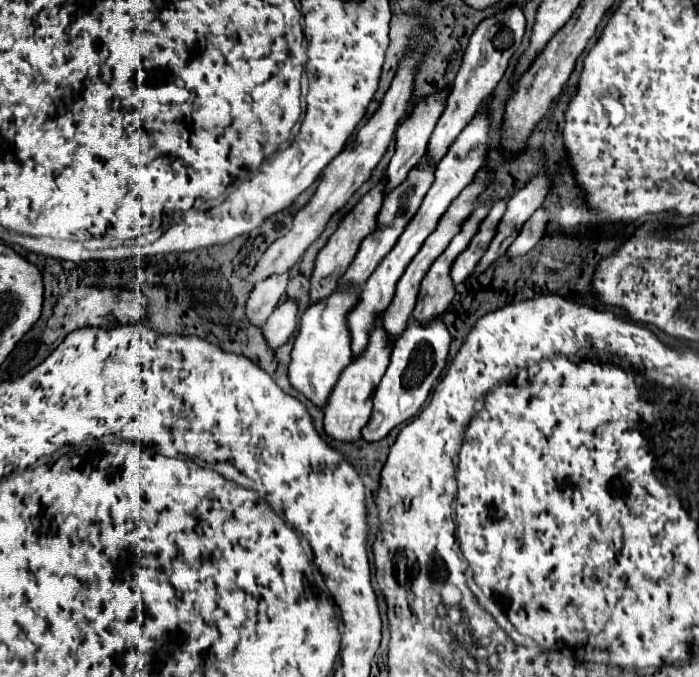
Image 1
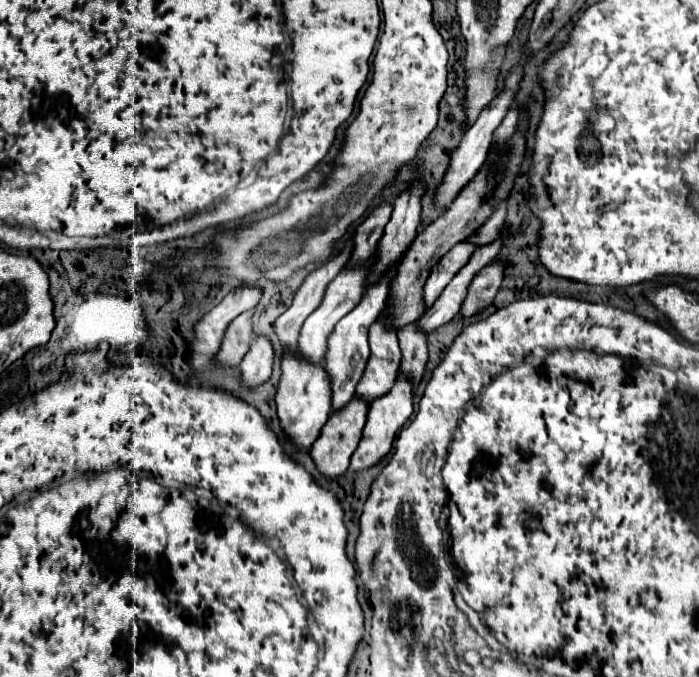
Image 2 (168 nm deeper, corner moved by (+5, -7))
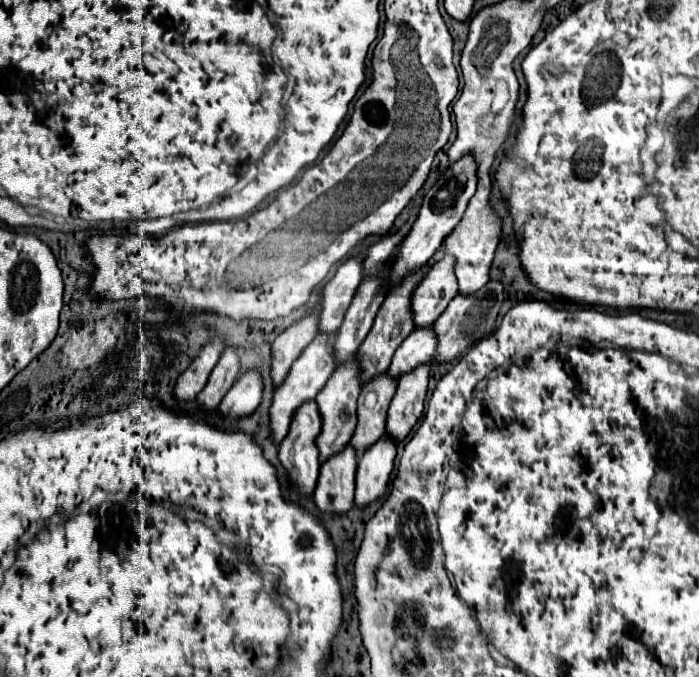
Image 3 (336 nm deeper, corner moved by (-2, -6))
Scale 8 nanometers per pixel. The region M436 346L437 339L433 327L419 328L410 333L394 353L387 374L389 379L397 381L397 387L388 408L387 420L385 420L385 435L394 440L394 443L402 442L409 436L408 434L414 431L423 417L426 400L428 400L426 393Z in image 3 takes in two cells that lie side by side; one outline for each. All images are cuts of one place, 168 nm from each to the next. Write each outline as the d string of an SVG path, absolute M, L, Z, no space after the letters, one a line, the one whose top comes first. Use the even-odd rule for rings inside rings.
M433 327L414 330L394 353L387 371L389 379L399 381L401 376L411 374L420 365L432 363L436 346Z
M432 363L422 364L397 381L396 394L389 405L385 420L385 435L402 442L420 423L428 400L427 389Z

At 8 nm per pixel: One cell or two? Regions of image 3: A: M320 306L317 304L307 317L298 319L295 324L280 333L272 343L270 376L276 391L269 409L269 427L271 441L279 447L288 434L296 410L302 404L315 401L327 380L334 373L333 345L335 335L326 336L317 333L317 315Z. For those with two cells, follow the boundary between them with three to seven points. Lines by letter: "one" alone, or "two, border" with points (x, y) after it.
A: two, border (317, 333), (292, 363), (290, 371), (276, 389)

